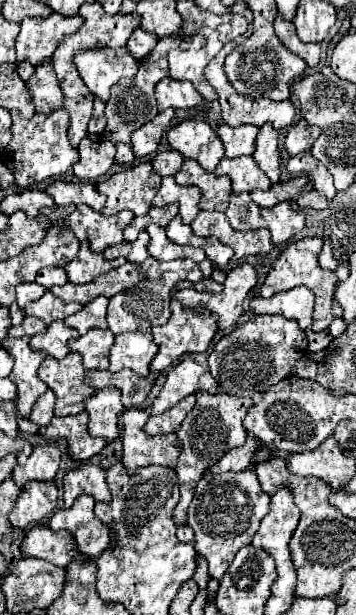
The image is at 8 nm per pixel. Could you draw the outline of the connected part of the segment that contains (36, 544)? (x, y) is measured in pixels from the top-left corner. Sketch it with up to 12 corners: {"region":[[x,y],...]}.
{"region":[[32,527],[20,551],[66,567],[78,553],[68,531]]}

